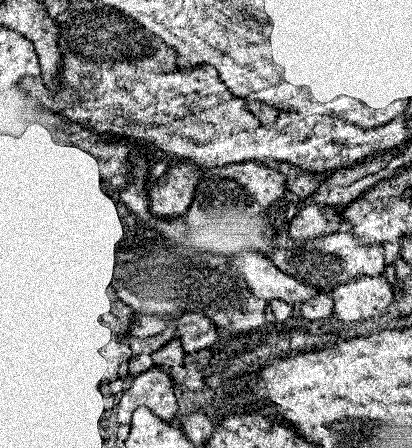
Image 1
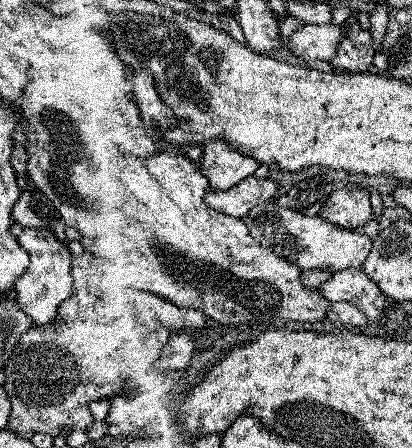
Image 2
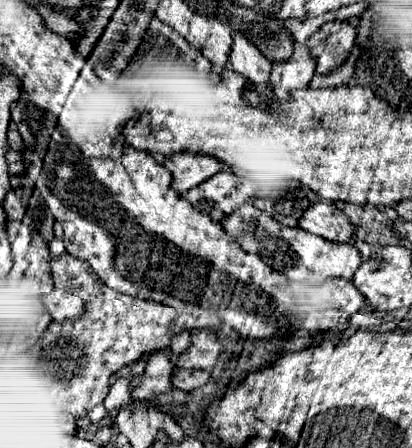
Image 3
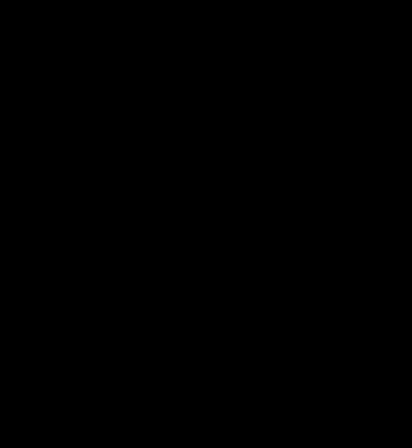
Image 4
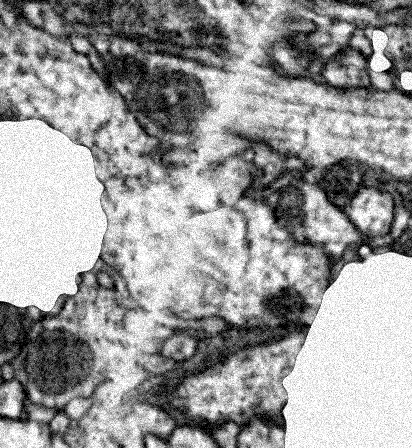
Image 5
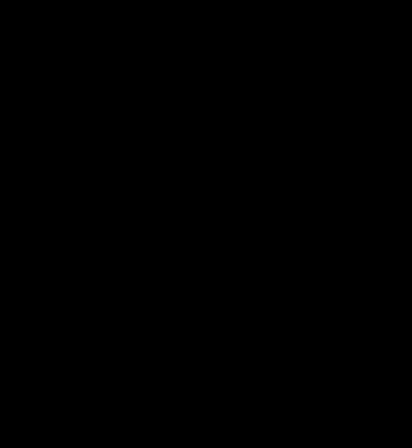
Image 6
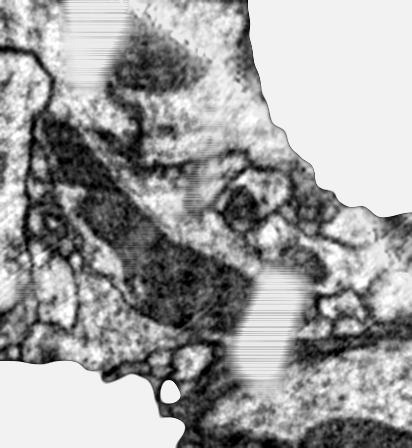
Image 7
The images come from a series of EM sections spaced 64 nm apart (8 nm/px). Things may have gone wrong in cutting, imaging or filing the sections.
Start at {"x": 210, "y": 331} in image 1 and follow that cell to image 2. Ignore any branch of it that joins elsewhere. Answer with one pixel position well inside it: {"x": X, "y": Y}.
{"x": 179, "y": 352}

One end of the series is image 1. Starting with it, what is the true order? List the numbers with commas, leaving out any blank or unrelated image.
1, 7, 3, 2, 5

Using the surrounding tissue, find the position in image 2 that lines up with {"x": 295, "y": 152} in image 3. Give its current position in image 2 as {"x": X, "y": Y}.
{"x": 321, "y": 138}

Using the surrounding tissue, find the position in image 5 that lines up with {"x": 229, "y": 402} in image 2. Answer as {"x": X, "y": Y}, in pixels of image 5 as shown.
{"x": 247, "y": 393}

